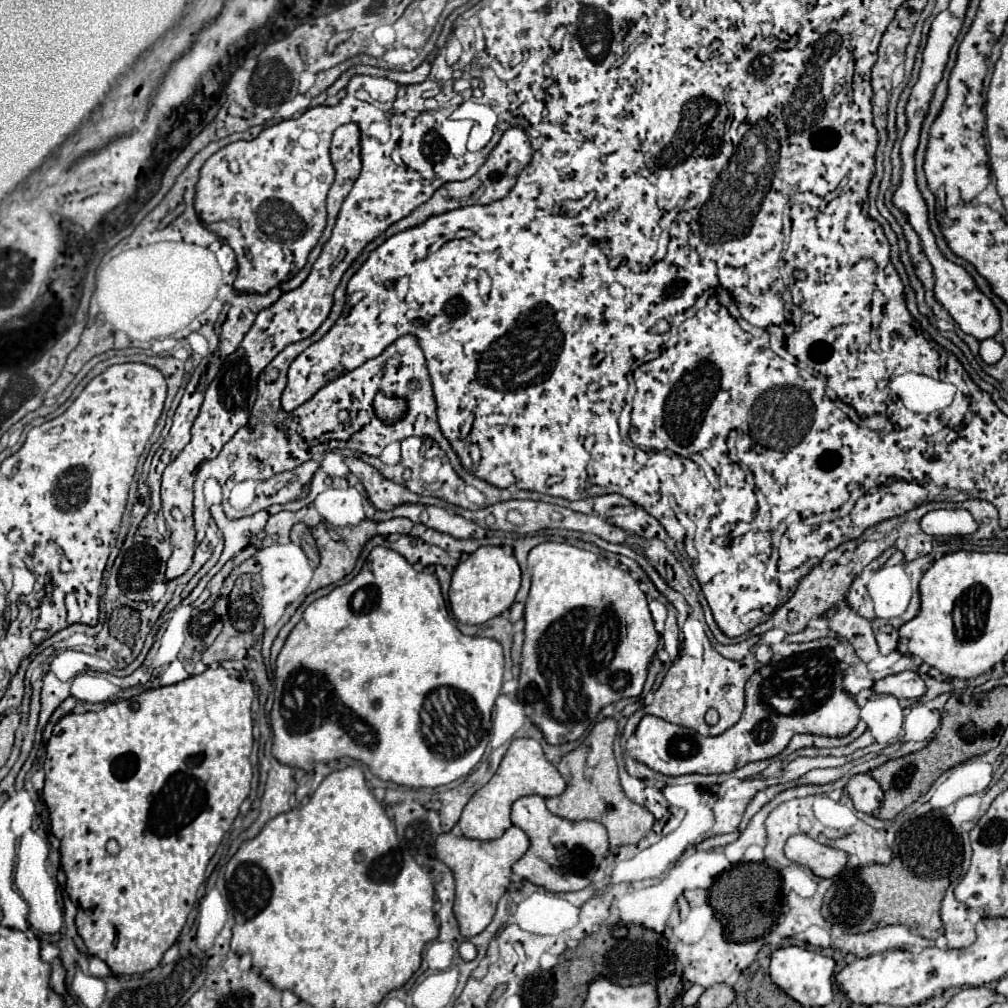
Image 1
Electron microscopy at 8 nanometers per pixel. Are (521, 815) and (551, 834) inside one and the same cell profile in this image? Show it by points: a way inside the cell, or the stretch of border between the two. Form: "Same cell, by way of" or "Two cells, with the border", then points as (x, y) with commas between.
Same cell, by way of (532, 830)

